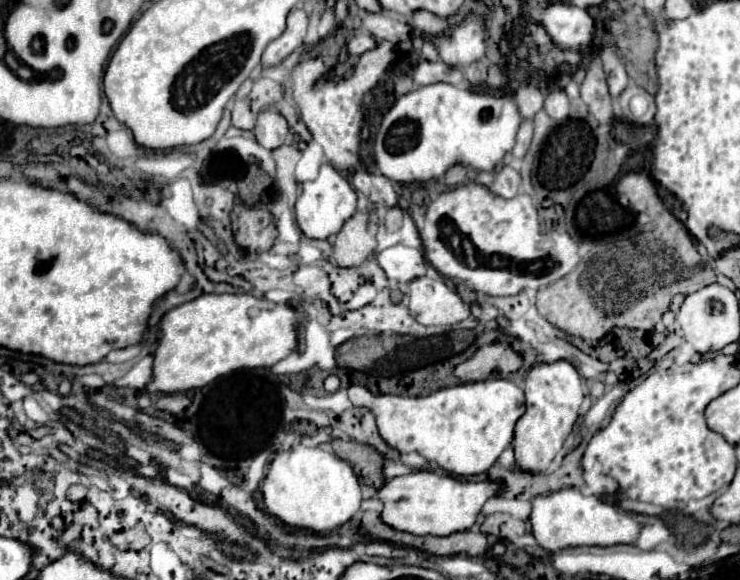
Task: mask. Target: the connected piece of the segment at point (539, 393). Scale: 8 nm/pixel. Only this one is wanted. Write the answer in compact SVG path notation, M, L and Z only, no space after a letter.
M558 360L552 364L544 362L544 364L534 366L528 372L524 394L526 394L526 412L518 420L516 432L514 432L516 464L524 470L544 472L554 460L556 452L562 448L566 436L574 428L578 410L584 398L582 378L576 372L576 368L566 360Z

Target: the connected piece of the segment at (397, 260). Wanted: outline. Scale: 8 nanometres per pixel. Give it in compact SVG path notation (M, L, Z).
M402 244L382 250L376 260L378 260L380 268L386 272L386 276L400 284L410 282L412 278L424 276L426 268L428 268L422 250L408 248Z

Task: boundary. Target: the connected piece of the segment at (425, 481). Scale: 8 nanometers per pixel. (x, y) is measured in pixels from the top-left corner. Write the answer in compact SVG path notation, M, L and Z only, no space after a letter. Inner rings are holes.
M428 470L412 472L408 476L386 480L378 490L378 498L384 502L382 520L394 530L404 530L416 536L450 536L464 532L476 524L482 506L502 492L502 480L462 482L452 476L438 476Z

